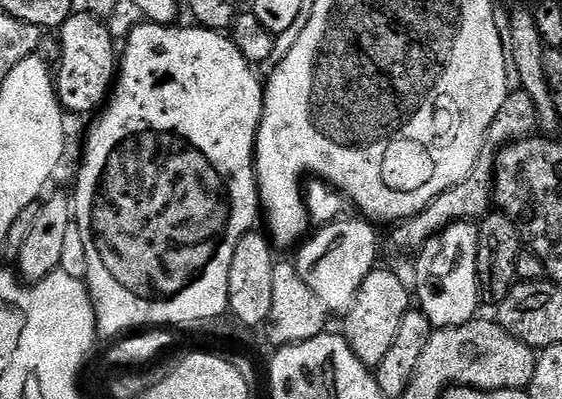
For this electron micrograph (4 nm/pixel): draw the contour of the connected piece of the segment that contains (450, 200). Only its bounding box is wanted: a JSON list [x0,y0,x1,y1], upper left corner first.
[390,88,538,254]

